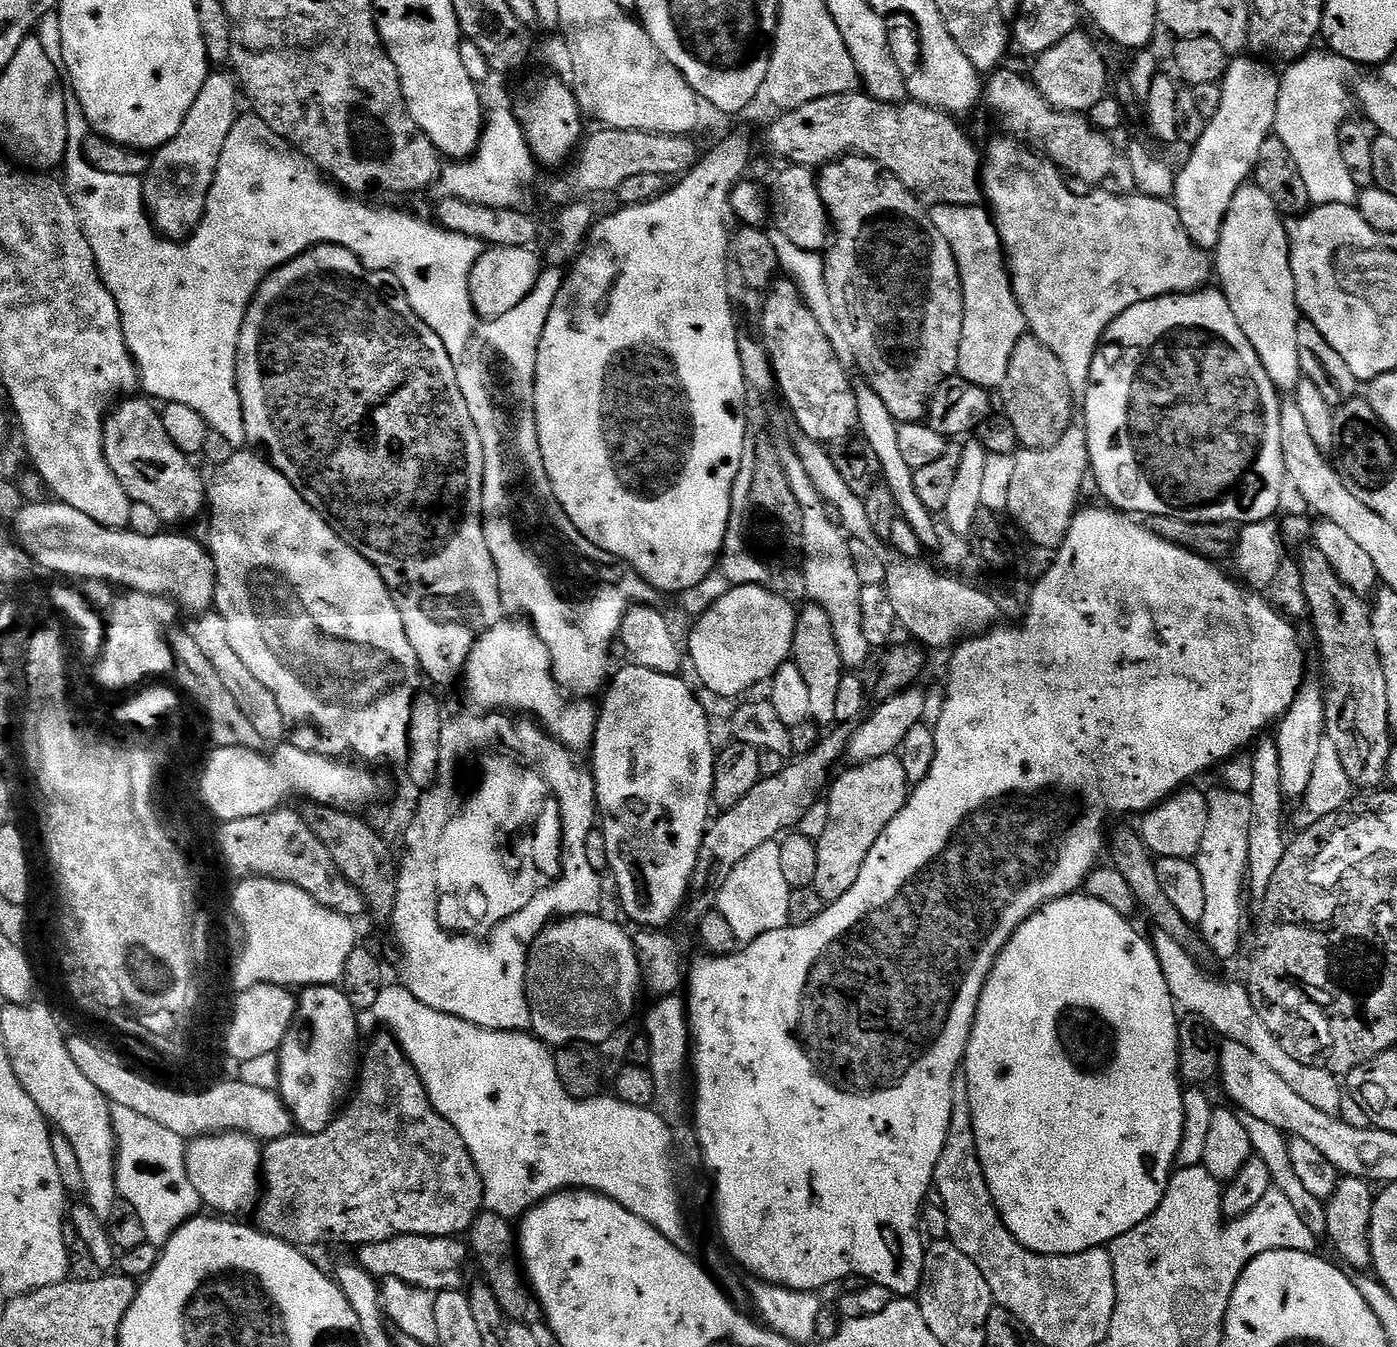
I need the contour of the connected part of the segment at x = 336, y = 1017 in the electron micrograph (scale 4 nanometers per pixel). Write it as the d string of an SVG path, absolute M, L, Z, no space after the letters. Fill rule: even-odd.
M314 984L299 993L296 1017L288 1028L286 1038L280 1043L280 1083L278 1093L285 1106L292 1113L295 1127L301 1133L321 1132L330 1126L349 1099L358 1076L358 1048L360 1028L356 1025L358 1010L346 998L343 987L331 984Z

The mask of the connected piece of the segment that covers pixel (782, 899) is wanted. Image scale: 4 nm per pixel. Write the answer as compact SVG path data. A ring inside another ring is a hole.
M773 842L758 846L754 854L742 858L726 878L726 886L718 894L718 910L730 922L734 934L742 942L751 942L770 930L789 927L790 894L792 888L782 875L782 850Z

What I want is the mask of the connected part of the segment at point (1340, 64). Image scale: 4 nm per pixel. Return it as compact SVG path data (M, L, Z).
M1317 50L1309 51L1308 55L1301 56L1300 59L1291 61L1291 63L1289 63L1287 67L1285 67L1288 69L1286 69L1285 72L1282 72L1282 75L1280 76L1280 89L1278 90L1278 110L1276 111L1276 127L1274 129L1274 134L1278 138L1282 138L1282 143L1284 143L1284 145L1288 147L1288 149L1290 150L1291 156L1294 157L1294 163L1298 165L1298 171L1301 172L1302 178L1306 182L1306 191L1310 193L1310 198L1312 199L1313 205L1316 205L1316 206L1319 206L1322 204L1355 205L1358 200L1358 189L1357 189L1356 183L1354 182L1354 178L1350 178L1350 170L1346 170L1346 162L1342 162L1342 150L1338 150L1338 134L1340 133L1340 128L1341 126L1344 125L1344 121L1349 119L1351 112L1348 112L1348 111L1350 111L1351 108L1354 108L1354 96L1353 96L1353 93L1350 91L1350 84L1348 88L1348 68L1350 69L1350 64L1349 64L1349 61L1343 60L1342 57L1333 54L1331 51L1328 51L1328 50L1323 50L1324 52L1316 52L1316 51Z

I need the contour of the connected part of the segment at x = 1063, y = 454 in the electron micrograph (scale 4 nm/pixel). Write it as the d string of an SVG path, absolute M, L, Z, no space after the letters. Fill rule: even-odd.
M1073 426L1054 446L1021 447L1019 451L1013 455L1014 470L1011 474L1007 515L1012 515L1018 527L1032 532L1030 540L1033 545L1055 550L1064 541L1064 533L1081 503L1080 487L1084 484L1084 475L1087 477L1090 472L1088 439L1083 427ZM1048 463L1060 464L1060 469L1057 472L1036 472L1036 468L1044 468Z

